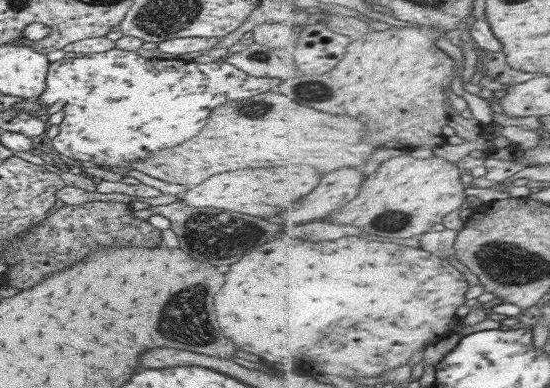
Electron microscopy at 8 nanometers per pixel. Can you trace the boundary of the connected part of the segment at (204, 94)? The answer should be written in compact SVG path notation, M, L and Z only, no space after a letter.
M116 48L100 52L90 53L88 55L76 56L74 58L63 58L48 64L48 72L46 74L45 88L38 97L38 100L47 106L54 104L57 100L63 100L62 114L64 114L61 122L58 124L58 134L55 137L48 140L46 143L52 146L61 158L65 161L76 160L82 162L92 162L96 166L110 166L110 168L127 168L129 169L128 162L130 160L146 160L150 156L150 152L156 152L156 150L166 150L166 148L174 148L178 146L180 142L186 142L190 140L192 136L196 136L204 124L208 122L208 116L210 116L210 110L218 108L220 104L224 104L226 100L248 100L252 98L254 94L262 94L266 90L272 90L272 88L288 88L288 94L292 92L290 88L302 88L302 85L289 85L279 77L252 77L248 74L237 70L231 64L228 64L225 60L213 61L209 63L196 63L193 61L184 61L181 59L160 59L160 58L143 58L136 54L135 51L117 50Z

